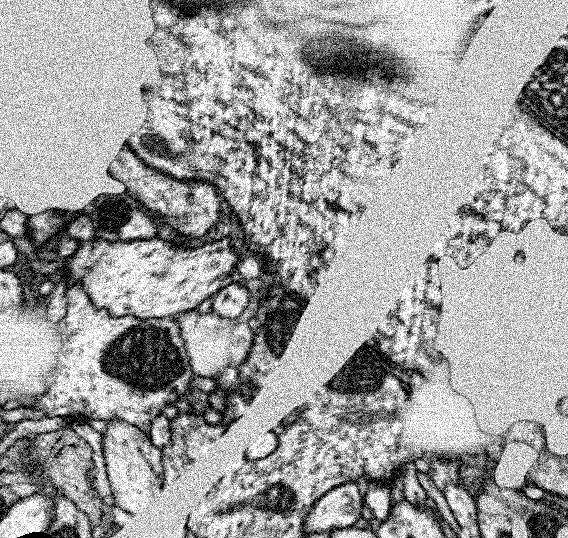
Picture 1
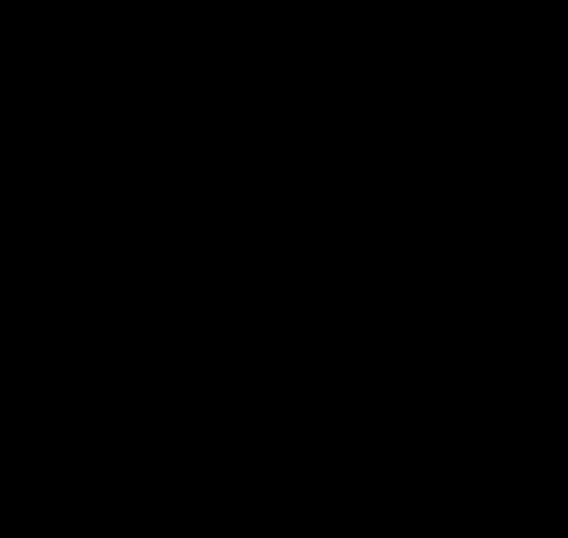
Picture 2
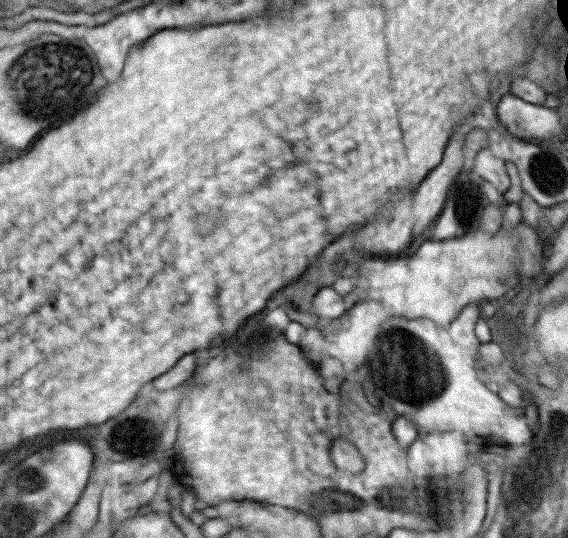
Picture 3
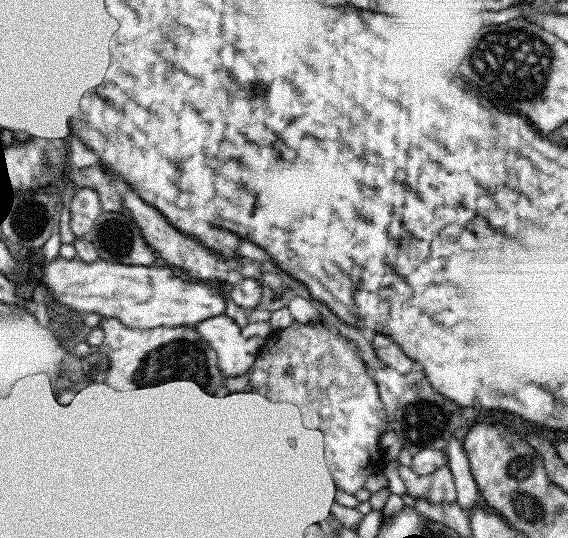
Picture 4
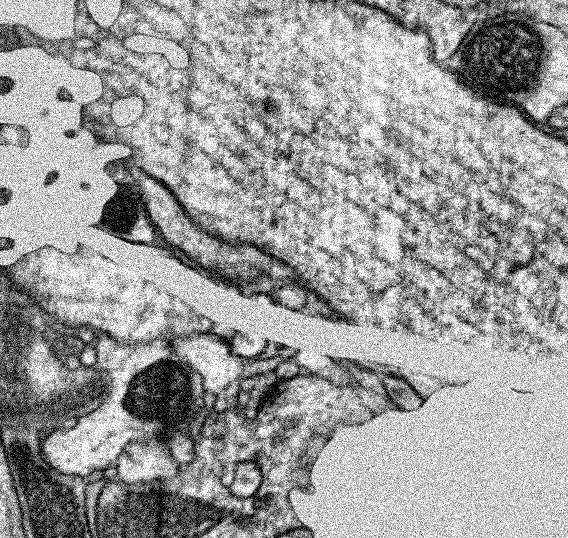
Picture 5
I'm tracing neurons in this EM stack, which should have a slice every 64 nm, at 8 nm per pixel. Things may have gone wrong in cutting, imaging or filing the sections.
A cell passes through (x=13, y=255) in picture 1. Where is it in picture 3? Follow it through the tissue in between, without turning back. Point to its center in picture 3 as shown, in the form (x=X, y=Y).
(x=567, y=240)

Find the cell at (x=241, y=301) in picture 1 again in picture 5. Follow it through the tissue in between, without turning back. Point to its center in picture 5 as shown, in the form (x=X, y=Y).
(x=250, y=340)

